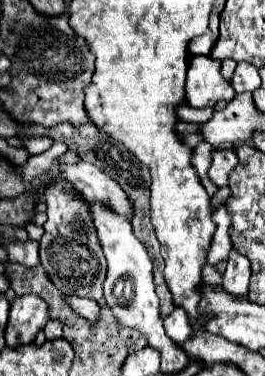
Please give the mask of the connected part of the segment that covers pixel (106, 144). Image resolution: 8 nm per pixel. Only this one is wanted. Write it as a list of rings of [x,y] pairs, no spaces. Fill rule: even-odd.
[[[21,125],[21,131],[23,131],[23,141],[29,139],[29,137],[41,137],[41,135],[47,135],[51,137],[53,141],[63,141],[67,143],[69,149],[77,151],[79,157],[83,161],[91,161],[95,165],[99,165],[103,169],[103,173],[107,173],[113,181],[119,181],[119,187],[127,193],[127,197],[131,199],[131,205],[133,205],[133,231],[135,235],[141,239],[141,243],[145,245],[151,261],[153,261],[153,277],[155,277],[155,287],[157,287],[157,297],[159,297],[159,303],[161,303],[161,319],[165,319],[171,311],[173,311],[173,301],[171,301],[171,293],[163,281],[163,257],[159,253],[159,243],[157,243],[157,237],[155,237],[155,231],[153,231],[153,225],[151,225],[151,209],[149,209],[149,185],[151,185],[151,177],[149,177],[149,169],[147,165],[143,165],[139,159],[135,159],[129,149],[115,141],[113,137],[109,137],[107,133],[99,131],[95,125],[81,125],[81,127],[73,127],[73,125],[57,125],[55,129],[39,129],[35,125]]]

